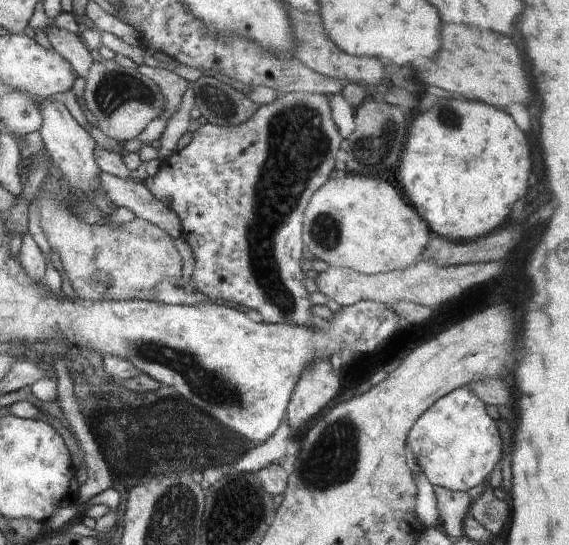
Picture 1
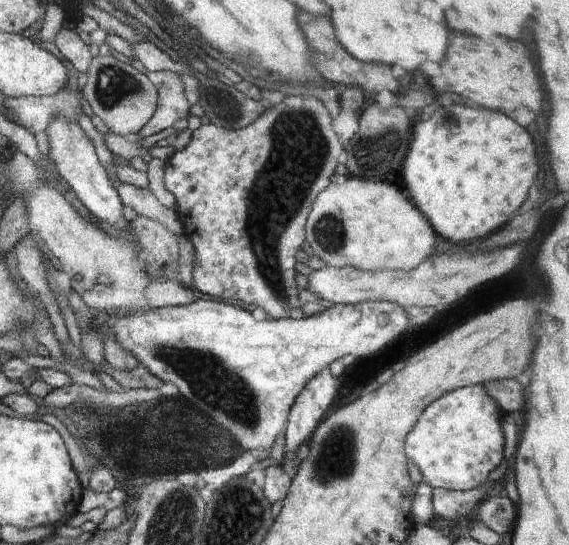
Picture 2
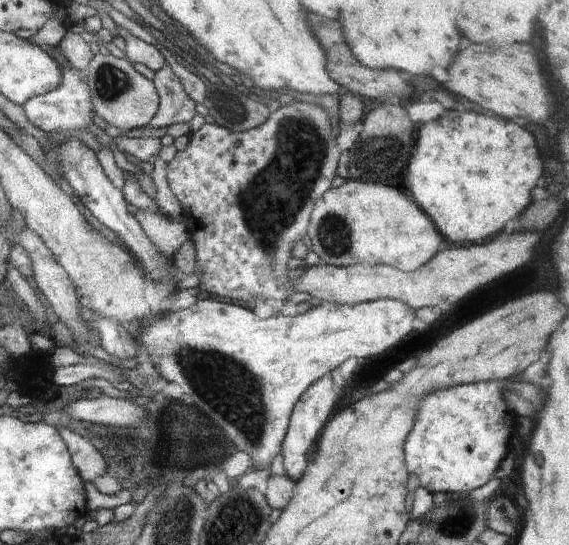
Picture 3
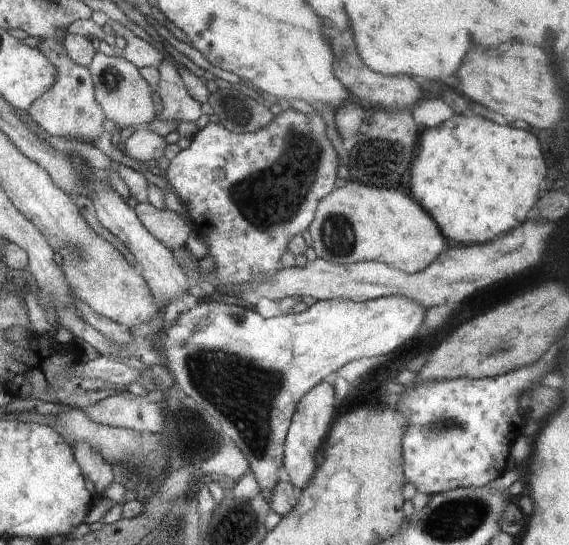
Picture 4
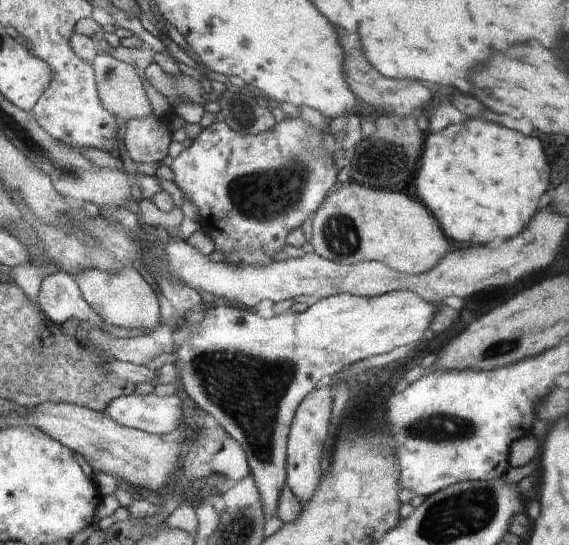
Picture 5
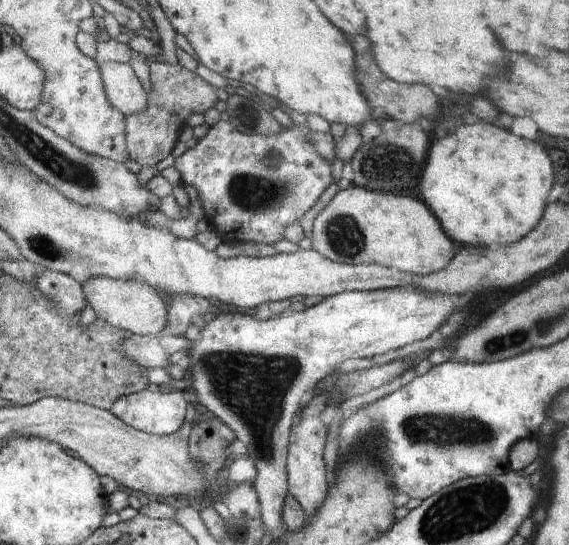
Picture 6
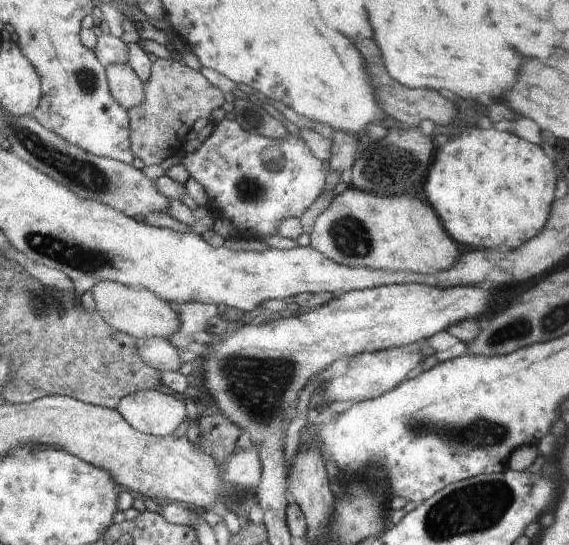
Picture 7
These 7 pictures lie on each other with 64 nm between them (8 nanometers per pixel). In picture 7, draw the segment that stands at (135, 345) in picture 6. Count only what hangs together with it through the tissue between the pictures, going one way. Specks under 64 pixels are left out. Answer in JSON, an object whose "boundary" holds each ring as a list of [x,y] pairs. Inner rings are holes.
{"boundary":[[[134,338],[136,340],[136,352],[142,360],[161,372],[177,371],[184,363],[178,357],[178,349],[166,338]]]}

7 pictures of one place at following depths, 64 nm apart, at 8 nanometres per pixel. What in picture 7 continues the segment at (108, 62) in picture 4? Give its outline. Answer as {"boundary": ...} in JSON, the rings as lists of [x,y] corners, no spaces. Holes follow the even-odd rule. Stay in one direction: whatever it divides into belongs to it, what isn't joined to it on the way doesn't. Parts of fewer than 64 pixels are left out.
{"boundary":[[[110,64],[106,66],[109,77],[109,86],[113,97],[127,111],[135,106],[142,106],[145,101],[145,88],[143,82],[136,76],[136,72],[126,64]]]}

